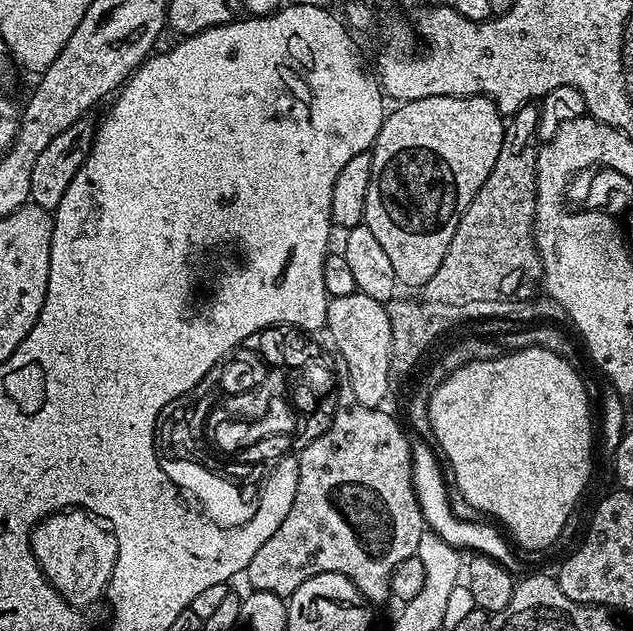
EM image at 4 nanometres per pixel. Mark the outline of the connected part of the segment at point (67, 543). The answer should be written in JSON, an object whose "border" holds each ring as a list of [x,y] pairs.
{"border":[[[67,509],[47,515],[31,533],[30,548],[42,576],[68,606],[83,609],[105,596],[112,569],[116,565],[118,546],[114,532],[89,511]]]}

